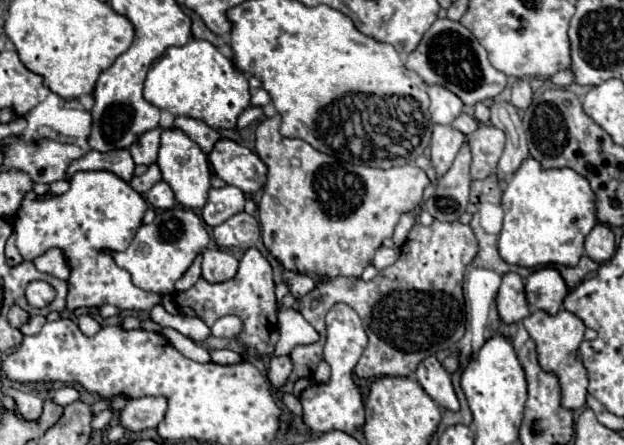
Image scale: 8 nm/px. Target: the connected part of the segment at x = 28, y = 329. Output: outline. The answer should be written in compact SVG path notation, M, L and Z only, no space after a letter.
M33 315L31 319L27 319L27 323L21 325L21 333L23 335L35 335L43 325L45 325L45 317L43 315Z

